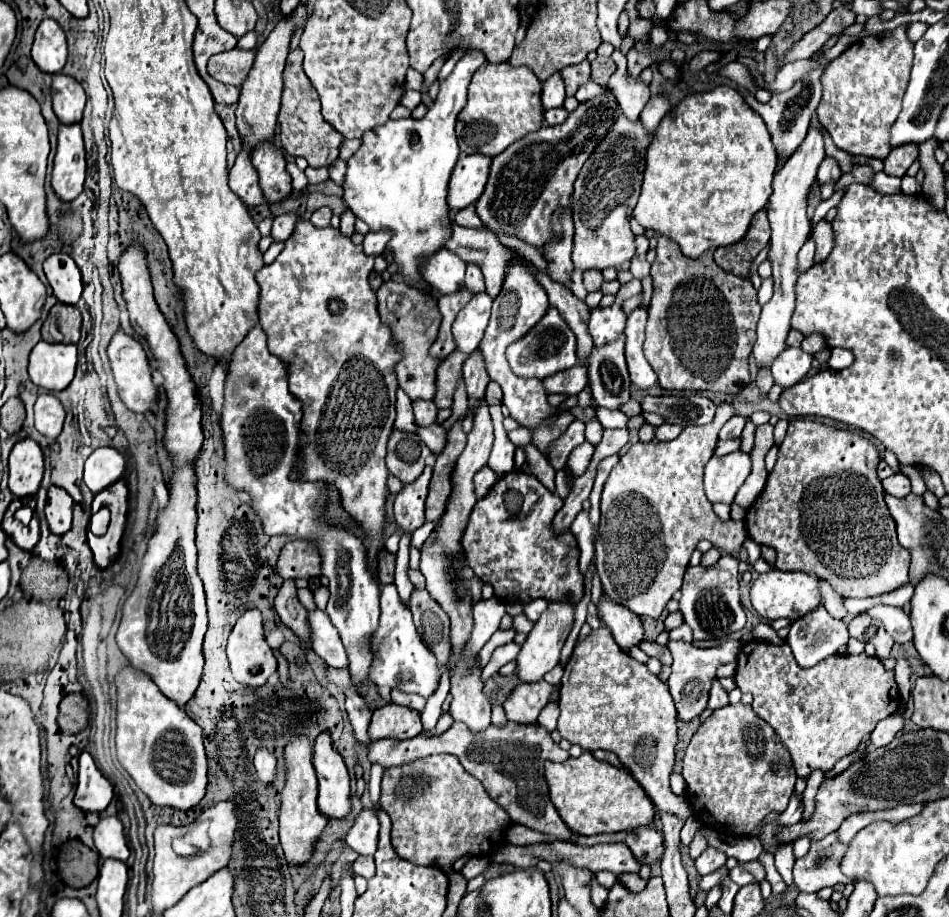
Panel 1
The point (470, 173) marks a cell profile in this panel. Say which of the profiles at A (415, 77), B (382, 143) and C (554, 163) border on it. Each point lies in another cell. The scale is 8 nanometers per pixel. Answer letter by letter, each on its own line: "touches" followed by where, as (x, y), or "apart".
A: apart
B: touches (449, 184)
C: touches (486, 181)

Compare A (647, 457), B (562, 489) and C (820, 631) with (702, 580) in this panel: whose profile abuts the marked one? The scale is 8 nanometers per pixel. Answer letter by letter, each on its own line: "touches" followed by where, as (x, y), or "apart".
A: touches (683, 577)
B: apart
C: apart

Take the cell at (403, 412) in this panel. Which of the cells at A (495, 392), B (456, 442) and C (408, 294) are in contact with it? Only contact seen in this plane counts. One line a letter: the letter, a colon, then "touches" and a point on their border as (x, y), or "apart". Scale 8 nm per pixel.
A: apart
B: apart
C: touches (405, 393)

